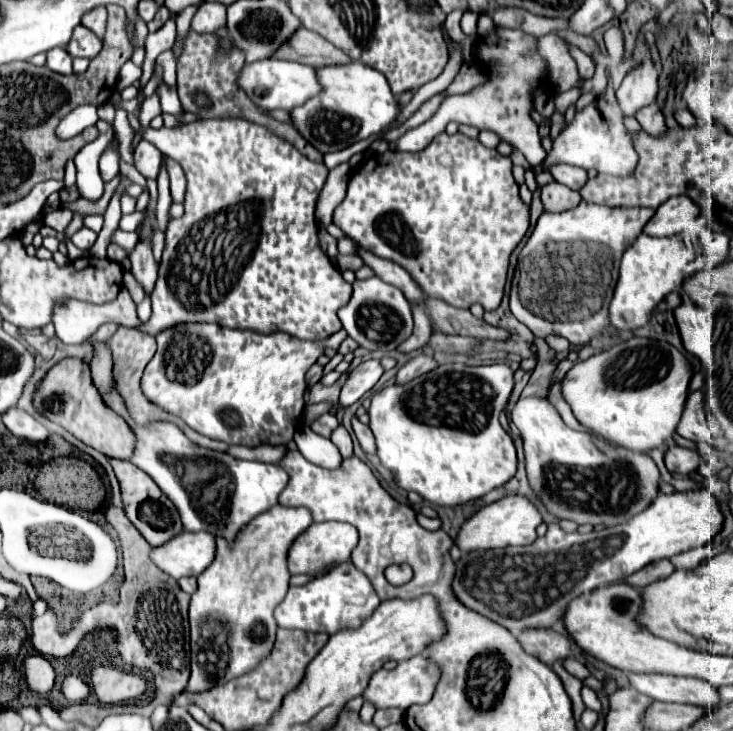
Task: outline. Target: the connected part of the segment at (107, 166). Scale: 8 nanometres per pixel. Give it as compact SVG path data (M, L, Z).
M118 149L102 153L102 157L100 157L100 175L102 175L102 181L114 179L116 173L118 173Z

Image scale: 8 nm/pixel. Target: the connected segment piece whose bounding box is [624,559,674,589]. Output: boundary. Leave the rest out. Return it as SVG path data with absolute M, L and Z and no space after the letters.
M664 559L664 561L650 563L650 565L646 565L644 569L636 571L634 575L626 577L626 579L624 579L624 583L634 585L634 587L638 587L638 589L642 589L642 587L646 587L646 585L650 585L650 583L654 583L654 581L666 579L672 571L674 571L674 565L672 565L668 559Z

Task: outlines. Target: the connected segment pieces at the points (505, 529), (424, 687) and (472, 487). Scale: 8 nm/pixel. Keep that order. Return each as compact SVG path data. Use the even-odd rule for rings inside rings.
M504 497L500 501L494 501L486 505L486 509L476 511L470 519L466 519L458 531L456 545L460 551L486 551L486 549L498 549L508 545L530 545L536 539L536 527L542 523L540 513L532 507L530 501L524 497ZM516 503L524 503L524 509L516 511Z
M416 655L408 661L398 663L398 667L392 671L386 671L386 669L376 671L370 677L368 687L364 689L362 697L364 697L364 701L372 703L376 709L388 709L388 707L408 709L410 705L416 705L416 703L428 703L434 693L434 685L438 683L438 673L440 673L440 669L436 665L430 665L426 661L426 657Z
M446 363L434 371L416 377L406 385L390 385L372 397L370 429L376 437L378 457L406 491L420 493L434 505L464 505L502 487L516 473L516 449L510 435L500 425L500 413L506 409L514 389L514 371L504 363L486 367L468 367Z

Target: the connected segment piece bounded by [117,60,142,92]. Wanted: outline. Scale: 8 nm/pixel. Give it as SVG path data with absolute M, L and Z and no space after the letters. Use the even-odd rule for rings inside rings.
M129 60L126 62L119 72L117 91L120 92L127 86L132 85L135 81L138 81L142 75L142 69Z

